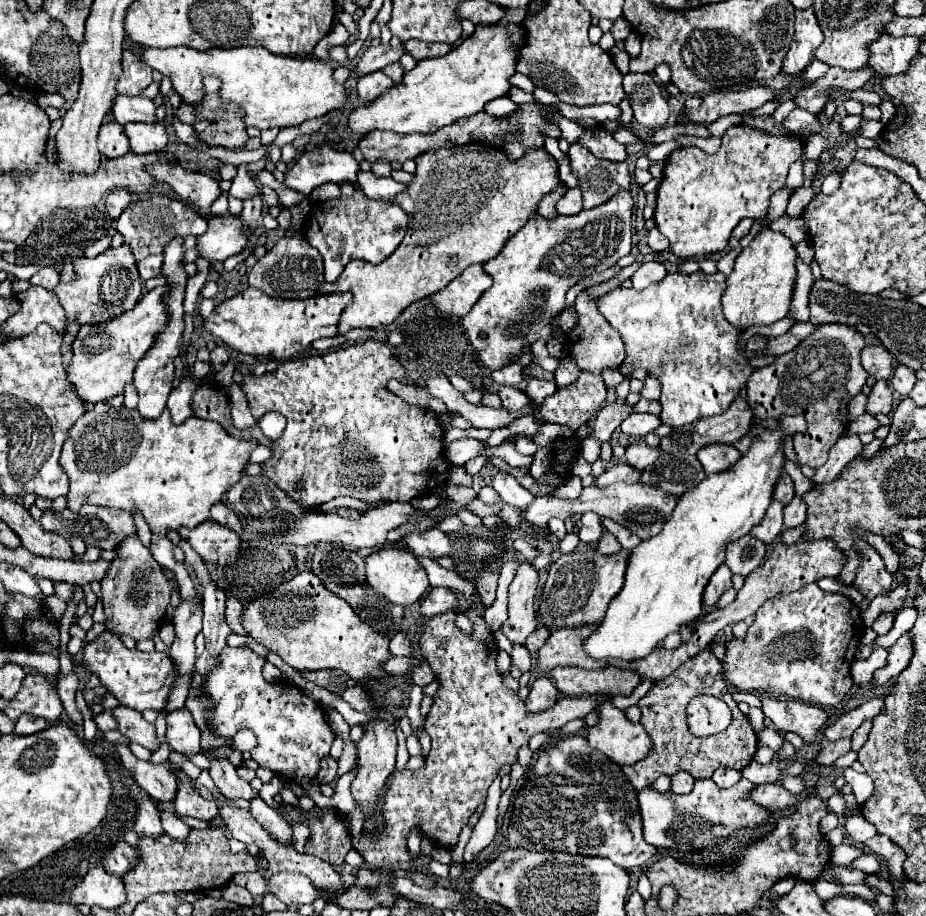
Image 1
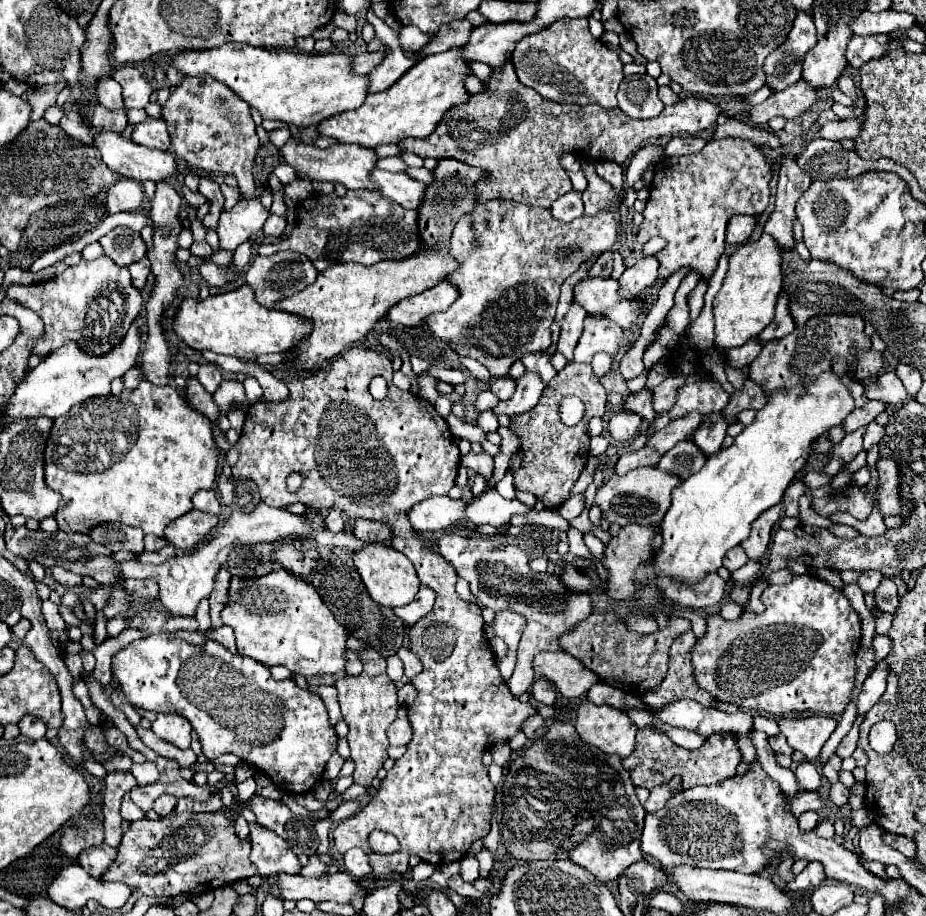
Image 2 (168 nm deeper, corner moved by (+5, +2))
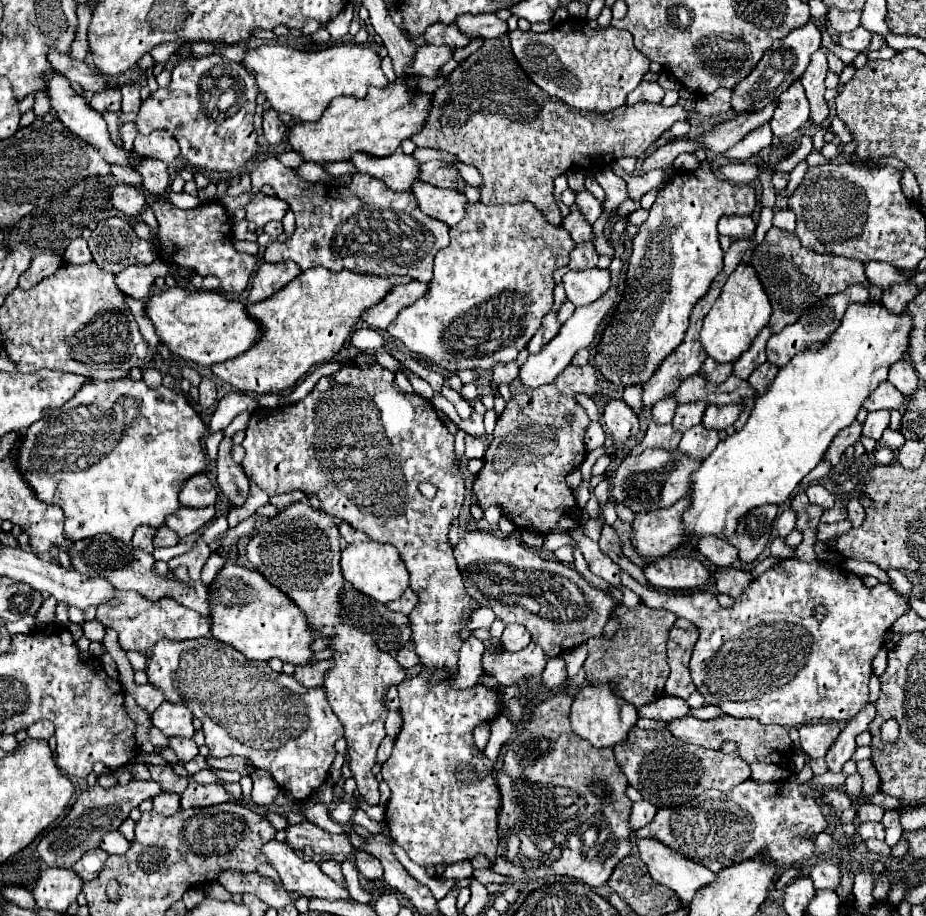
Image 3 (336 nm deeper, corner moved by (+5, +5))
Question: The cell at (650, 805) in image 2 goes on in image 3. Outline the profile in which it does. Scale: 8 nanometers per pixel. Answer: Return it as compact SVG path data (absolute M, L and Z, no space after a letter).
M646 800L634 802L634 806L632 806L632 814L630 814L630 826L632 826L632 830L638 830L638 828L646 826L646 824L654 818L656 810L658 810L658 808L656 808L654 804L646 802Z

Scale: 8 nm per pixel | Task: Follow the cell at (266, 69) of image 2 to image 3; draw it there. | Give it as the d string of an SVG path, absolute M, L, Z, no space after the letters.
M264 44L246 50L242 66L254 74L258 92L266 96L272 110L288 112L300 122L314 122L336 96L364 98L370 86L386 86L388 78L380 68L380 56L366 44L336 44L320 52L302 52L290 46Z

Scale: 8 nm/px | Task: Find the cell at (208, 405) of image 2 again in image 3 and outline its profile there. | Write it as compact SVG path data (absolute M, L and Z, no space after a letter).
M230 392L230 394L226 394L216 404L216 410L212 414L212 428L210 428L210 432L224 430L232 422L234 416L238 416L244 410L252 412L256 408L258 408L258 402L250 394L244 394L244 392Z

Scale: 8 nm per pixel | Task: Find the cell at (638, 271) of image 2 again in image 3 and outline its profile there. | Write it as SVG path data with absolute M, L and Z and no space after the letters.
M610 288L600 300L588 304L588 306L582 306L582 308L576 308L576 312L562 324L560 332L538 352L538 354L530 354L526 364L520 366L520 376L518 380L522 382L522 386L526 388L538 388L538 386L544 386L544 384L550 384L554 382L554 378L564 370L564 366L570 364L572 356L580 350L580 348L586 348L590 346L590 342L594 340L600 324L604 322L604 318L608 314L612 314L618 306L618 288Z

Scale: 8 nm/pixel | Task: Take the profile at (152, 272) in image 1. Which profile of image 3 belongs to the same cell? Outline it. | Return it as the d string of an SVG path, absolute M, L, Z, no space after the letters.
M158 258L150 266L128 266L120 274L116 274L116 284L126 296L142 300L148 296L152 284L154 284L154 278L166 276L168 272L170 272L168 264L164 266L164 262Z

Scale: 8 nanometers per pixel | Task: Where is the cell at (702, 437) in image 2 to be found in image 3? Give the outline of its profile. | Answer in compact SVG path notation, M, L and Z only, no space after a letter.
M710 404L704 412L702 424L708 426L708 430L726 430L728 426L732 426L738 416L740 416L742 404L728 404L728 406L714 406Z

